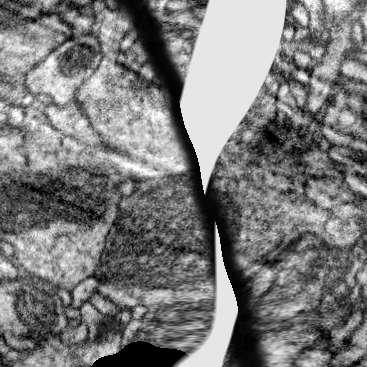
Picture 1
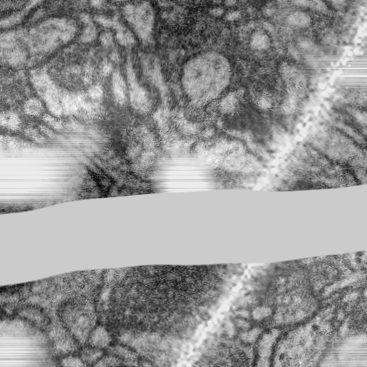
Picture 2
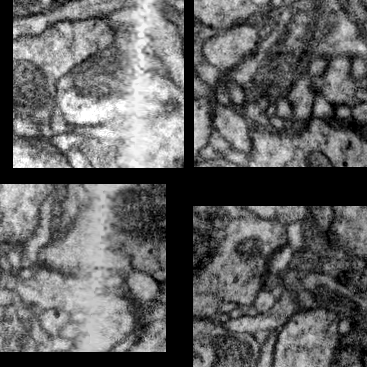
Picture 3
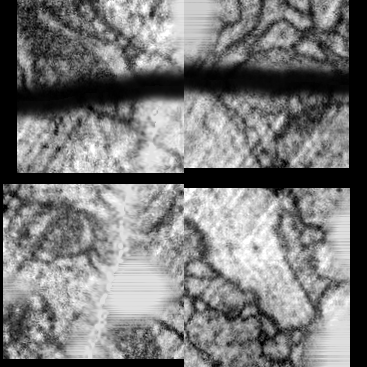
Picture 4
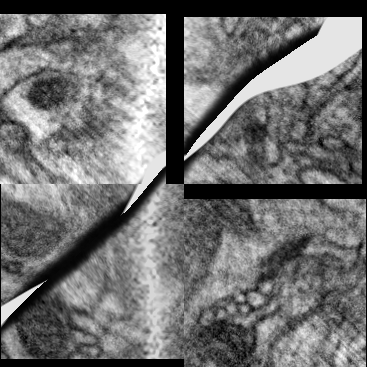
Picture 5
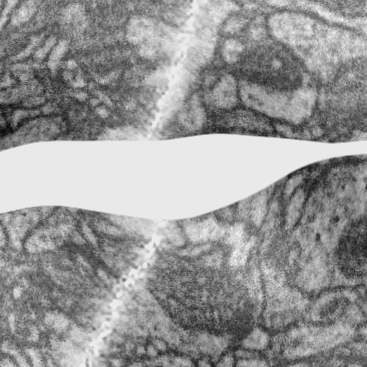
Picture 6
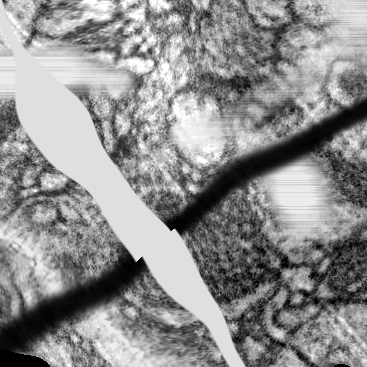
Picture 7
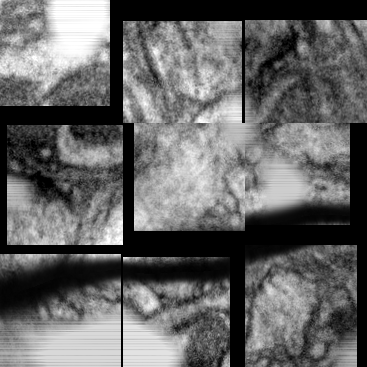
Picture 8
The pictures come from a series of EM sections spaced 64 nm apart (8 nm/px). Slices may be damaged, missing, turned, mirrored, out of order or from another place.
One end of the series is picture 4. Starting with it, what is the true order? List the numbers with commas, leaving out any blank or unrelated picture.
4, 8, 3, 6, 2, 5, 1, 7

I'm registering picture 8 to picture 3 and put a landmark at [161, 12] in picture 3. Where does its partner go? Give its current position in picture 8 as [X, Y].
[151, 82]

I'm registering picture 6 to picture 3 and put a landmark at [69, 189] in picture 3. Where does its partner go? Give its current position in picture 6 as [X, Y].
[280, 239]

